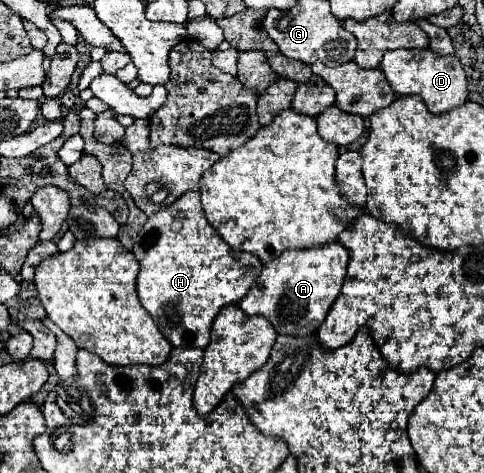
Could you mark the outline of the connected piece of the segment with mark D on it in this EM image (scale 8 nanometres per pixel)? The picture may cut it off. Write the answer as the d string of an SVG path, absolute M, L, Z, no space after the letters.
M395 49L387 51L381 61L381 69L389 79L395 95L421 95L427 109L435 115L453 107L461 107L467 101L465 71L455 55L433 55L427 49Z

